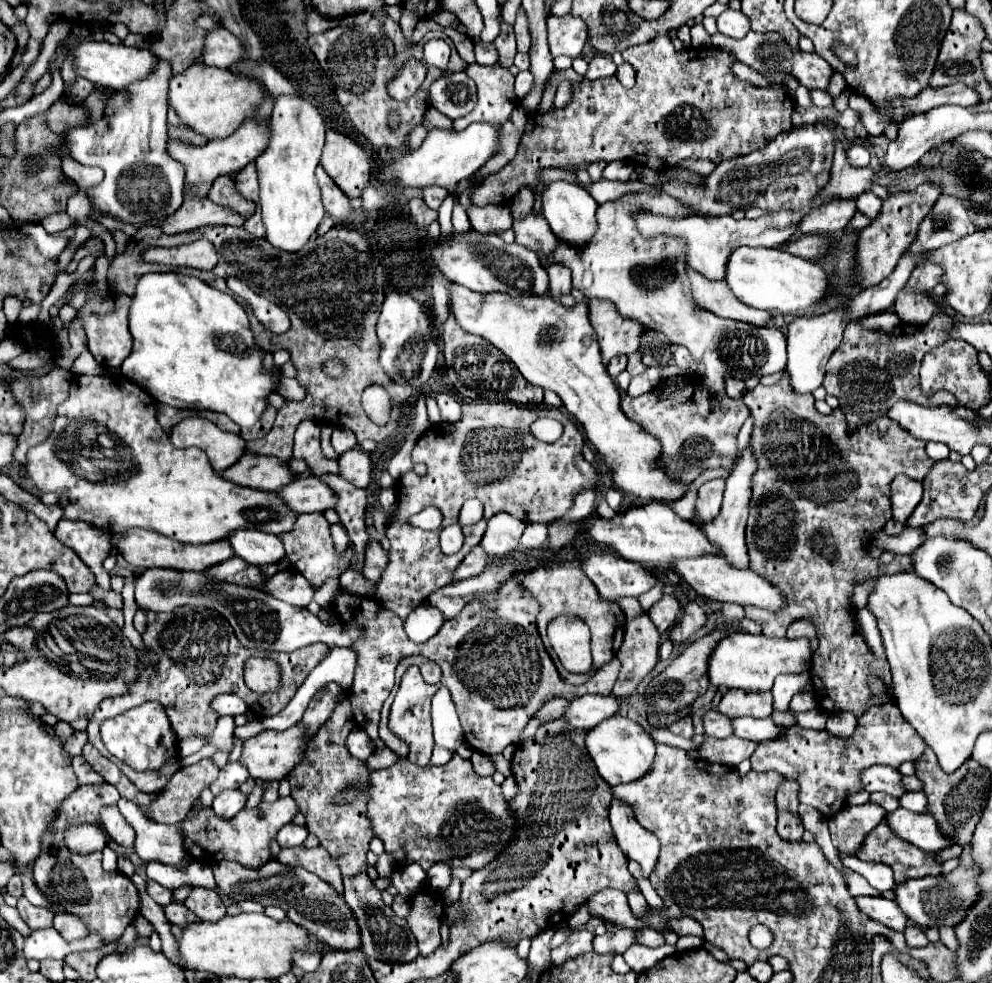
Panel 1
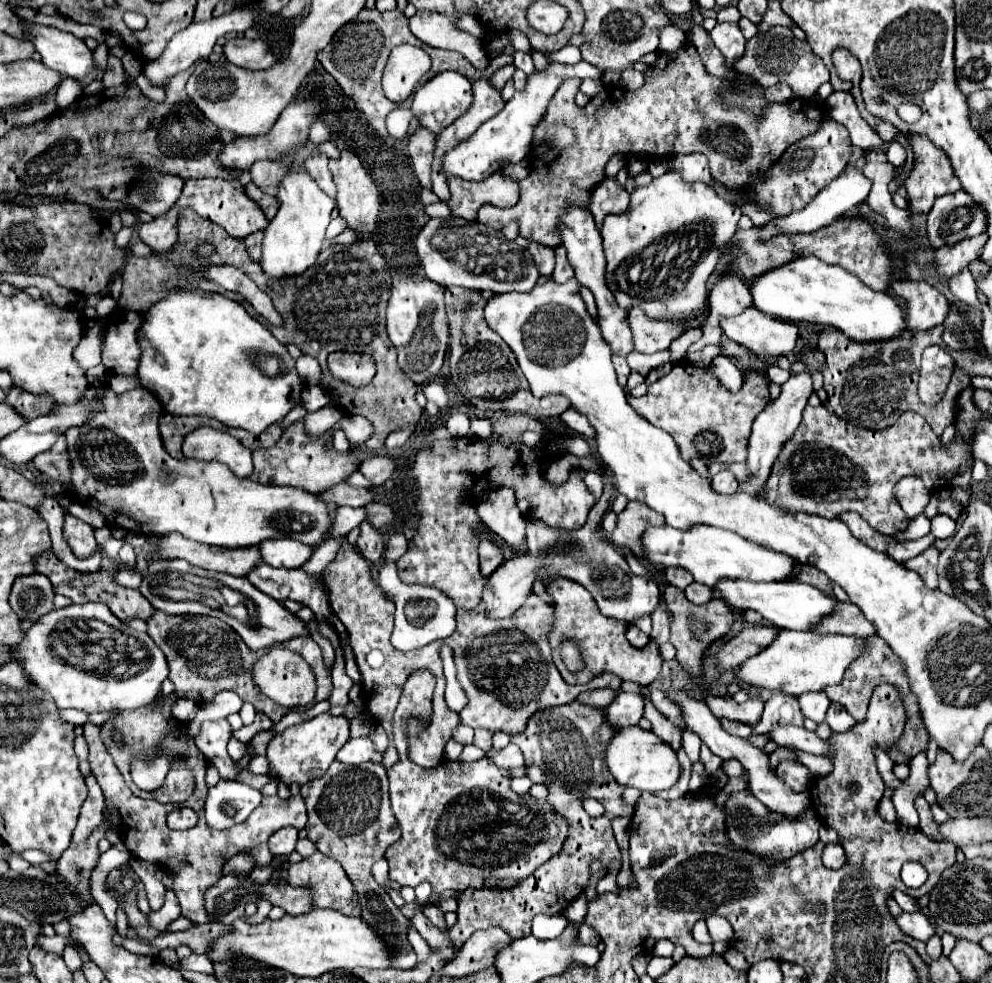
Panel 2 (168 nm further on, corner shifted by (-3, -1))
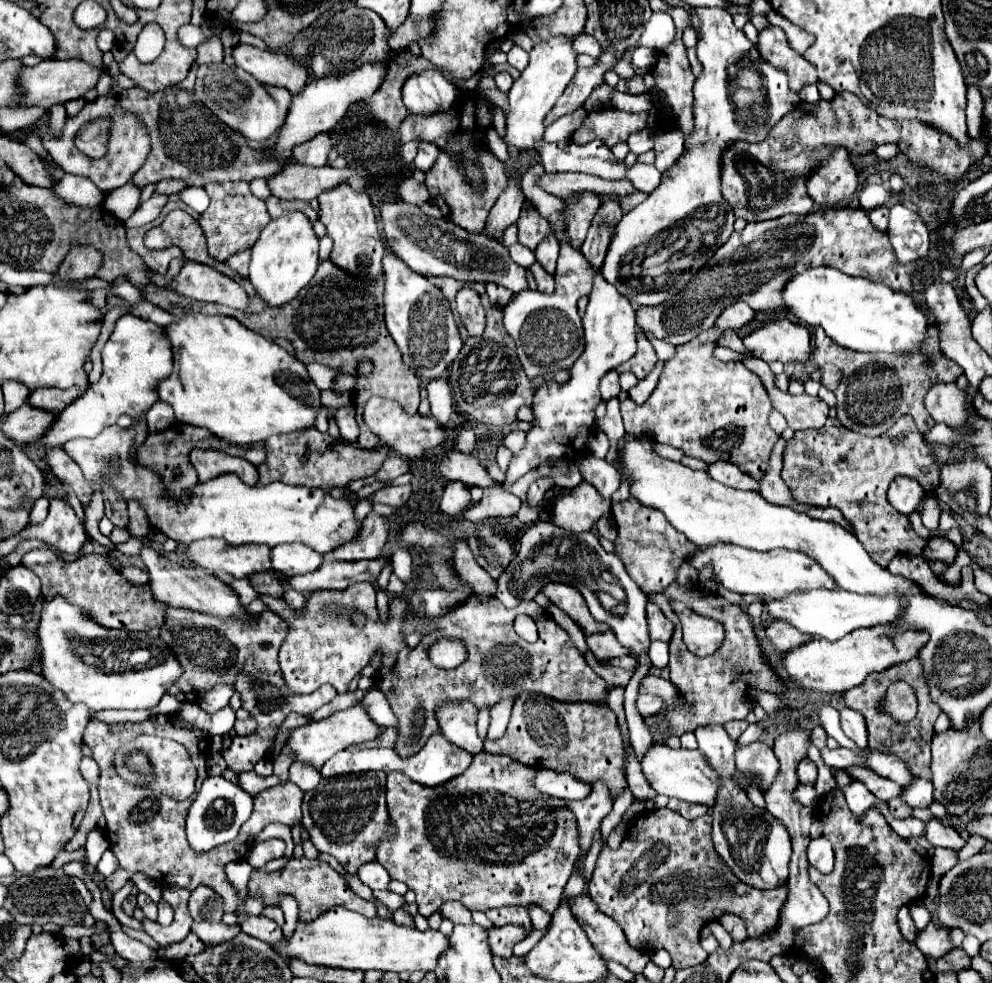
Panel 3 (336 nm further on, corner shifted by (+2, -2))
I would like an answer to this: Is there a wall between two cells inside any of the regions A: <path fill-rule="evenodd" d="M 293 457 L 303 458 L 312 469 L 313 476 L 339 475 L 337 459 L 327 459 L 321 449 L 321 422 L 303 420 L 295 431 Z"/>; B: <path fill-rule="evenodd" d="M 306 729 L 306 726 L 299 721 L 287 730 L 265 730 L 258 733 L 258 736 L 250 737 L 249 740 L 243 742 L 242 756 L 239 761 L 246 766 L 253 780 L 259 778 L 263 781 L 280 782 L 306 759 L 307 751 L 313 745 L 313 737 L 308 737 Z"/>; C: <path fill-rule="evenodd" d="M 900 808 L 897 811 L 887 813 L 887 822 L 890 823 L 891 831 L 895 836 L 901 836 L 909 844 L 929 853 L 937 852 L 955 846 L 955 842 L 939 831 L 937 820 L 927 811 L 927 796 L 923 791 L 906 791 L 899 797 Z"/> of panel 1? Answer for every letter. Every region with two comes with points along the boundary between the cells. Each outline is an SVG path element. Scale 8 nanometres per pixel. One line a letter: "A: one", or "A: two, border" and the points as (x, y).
A: one
B: one
C: two, border (900, 807), (917, 813), (926, 811)

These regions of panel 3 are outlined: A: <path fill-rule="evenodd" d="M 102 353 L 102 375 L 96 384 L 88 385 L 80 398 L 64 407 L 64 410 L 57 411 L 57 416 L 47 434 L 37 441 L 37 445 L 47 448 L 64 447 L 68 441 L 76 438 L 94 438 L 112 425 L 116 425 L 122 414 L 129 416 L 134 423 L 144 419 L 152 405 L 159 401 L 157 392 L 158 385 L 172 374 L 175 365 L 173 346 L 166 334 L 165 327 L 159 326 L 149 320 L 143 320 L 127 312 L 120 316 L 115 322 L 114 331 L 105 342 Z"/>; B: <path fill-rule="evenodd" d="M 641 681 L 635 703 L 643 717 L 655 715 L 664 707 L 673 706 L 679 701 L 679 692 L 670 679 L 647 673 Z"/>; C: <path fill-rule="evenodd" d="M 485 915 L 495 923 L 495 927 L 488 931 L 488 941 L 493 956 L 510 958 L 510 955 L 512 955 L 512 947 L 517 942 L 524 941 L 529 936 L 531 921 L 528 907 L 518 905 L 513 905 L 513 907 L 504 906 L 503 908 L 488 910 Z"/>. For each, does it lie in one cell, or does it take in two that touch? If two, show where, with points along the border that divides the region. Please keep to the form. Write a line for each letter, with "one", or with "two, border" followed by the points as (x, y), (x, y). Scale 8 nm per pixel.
A: one
B: two, border (639, 694), (647, 692), (657, 694), (663, 700), (665, 706)
C: two, border (495, 927), (507, 923), (520, 923), (529, 930)

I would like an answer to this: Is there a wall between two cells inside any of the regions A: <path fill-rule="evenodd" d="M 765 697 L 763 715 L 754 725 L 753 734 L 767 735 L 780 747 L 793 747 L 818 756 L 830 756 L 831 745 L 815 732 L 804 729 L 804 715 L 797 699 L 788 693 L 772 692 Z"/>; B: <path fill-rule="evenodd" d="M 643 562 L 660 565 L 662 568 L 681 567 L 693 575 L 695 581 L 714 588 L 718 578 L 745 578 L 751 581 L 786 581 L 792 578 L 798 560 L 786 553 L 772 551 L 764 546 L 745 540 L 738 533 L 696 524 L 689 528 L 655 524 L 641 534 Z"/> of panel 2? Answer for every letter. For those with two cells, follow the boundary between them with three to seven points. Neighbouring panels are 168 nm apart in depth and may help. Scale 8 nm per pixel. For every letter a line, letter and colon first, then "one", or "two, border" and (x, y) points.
A: two, border (801, 726), (797, 724), (778, 725), (764, 734)
B: one

